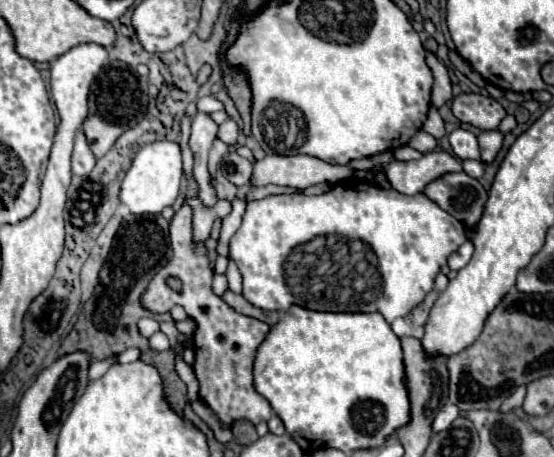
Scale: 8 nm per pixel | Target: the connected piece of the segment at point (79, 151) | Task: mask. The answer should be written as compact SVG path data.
M79 132L77 140L75 140L75 148L73 148L73 174L77 176L85 176L93 170L97 158L93 156L93 152L89 150L87 142L85 142L85 134Z

